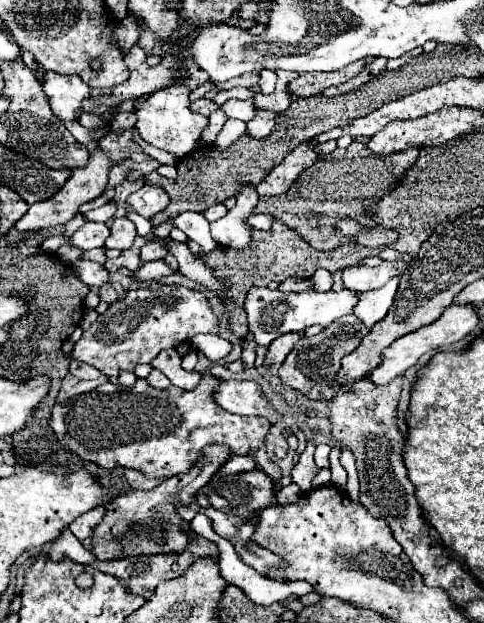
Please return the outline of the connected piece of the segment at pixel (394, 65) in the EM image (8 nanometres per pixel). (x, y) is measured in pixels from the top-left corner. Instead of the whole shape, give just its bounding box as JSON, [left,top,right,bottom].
[388,47,423,69]

